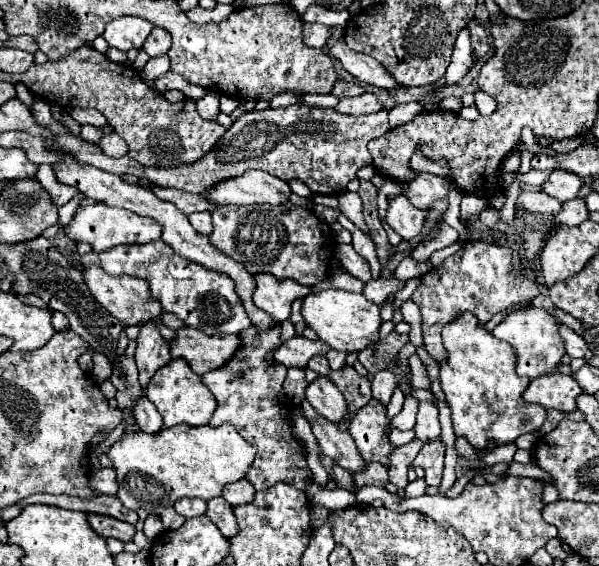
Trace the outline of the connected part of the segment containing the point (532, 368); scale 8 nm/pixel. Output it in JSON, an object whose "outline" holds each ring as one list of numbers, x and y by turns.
{"outline":[[529,306,529,308,523,308,523,310,509,314,501,324,497,324,493,328,491,334,513,346,513,350,517,354,517,368,515,370,517,370,519,376,537,378,537,376,553,372,555,366,559,364,561,356,565,354,563,340,561,340,557,328,559,328,557,320,547,310]]}

